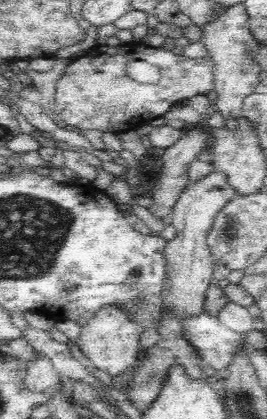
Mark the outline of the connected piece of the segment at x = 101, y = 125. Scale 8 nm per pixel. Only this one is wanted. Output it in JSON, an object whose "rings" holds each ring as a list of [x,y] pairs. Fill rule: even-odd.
{"rings":[[[168,37],[165,44],[157,49],[146,46],[144,43],[130,42],[118,47],[109,47],[107,44],[98,44],[83,56],[77,58],[71,65],[65,68],[65,73],[56,81],[53,102],[45,104],[49,110],[59,117],[69,129],[76,127],[77,130],[111,132],[116,135],[127,131],[139,130],[139,127],[151,120],[163,117],[170,107],[181,100],[191,99],[197,95],[210,95],[215,91],[215,65],[211,55],[189,59],[182,54],[177,55],[175,48],[179,45],[176,39]],[[133,61],[145,61],[153,65],[160,72],[160,81],[154,85],[139,83],[127,74],[129,65]]]}

